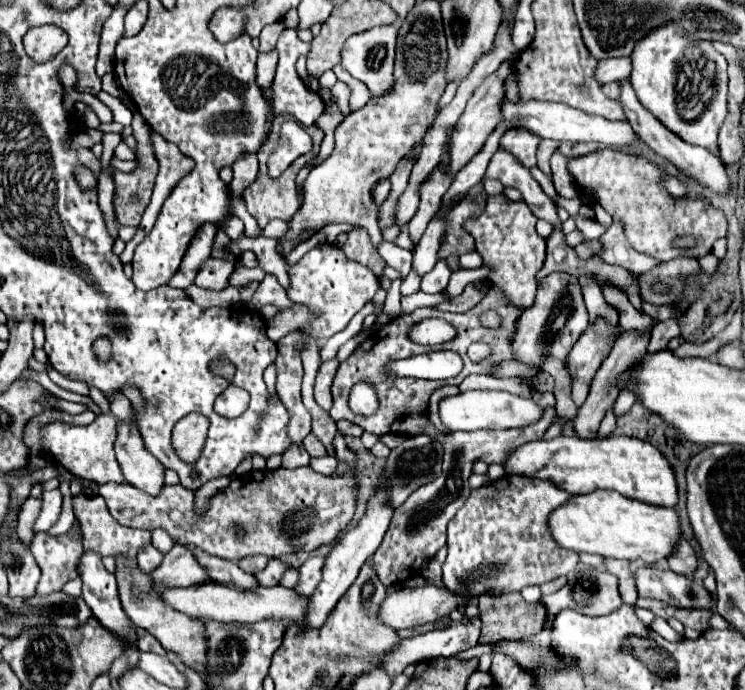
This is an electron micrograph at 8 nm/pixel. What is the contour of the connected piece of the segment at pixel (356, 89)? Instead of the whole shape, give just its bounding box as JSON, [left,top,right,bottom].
[333,66,369,112]

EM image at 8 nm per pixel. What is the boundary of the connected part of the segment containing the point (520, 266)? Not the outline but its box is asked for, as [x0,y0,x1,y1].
[465,196,545,308]

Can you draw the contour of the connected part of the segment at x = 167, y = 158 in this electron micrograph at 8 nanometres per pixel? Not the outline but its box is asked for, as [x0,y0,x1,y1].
[151,130,192,196]

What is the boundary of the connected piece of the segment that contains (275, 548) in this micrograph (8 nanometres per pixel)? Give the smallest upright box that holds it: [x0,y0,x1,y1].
[99,466,357,562]

